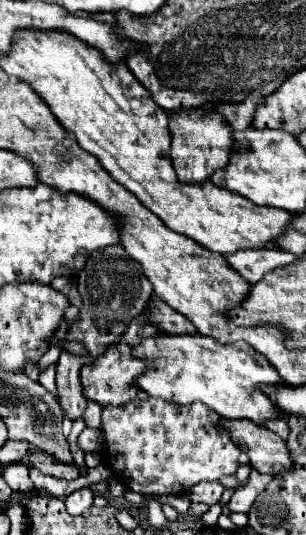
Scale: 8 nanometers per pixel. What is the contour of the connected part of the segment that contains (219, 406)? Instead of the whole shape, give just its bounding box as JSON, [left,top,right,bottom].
[133,334,285,424]

